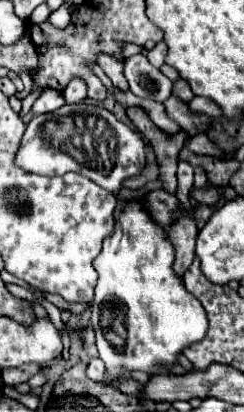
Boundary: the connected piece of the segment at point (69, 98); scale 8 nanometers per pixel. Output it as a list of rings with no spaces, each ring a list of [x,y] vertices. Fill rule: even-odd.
[[[73,79],[73,83],[69,83],[69,87],[63,91],[65,103],[81,103],[85,101],[85,83],[81,83],[79,79]]]

